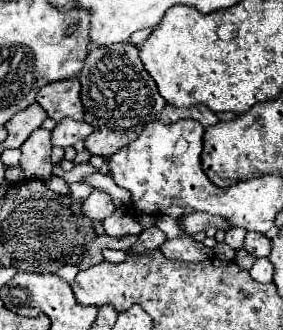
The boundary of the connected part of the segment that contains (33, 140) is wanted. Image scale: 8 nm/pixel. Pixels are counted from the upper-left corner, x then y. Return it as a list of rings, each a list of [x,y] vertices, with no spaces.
[[[36,129],[20,147],[22,159],[20,167],[24,169],[26,177],[36,177],[42,181],[48,181],[52,175],[52,141],[50,141],[48,129]]]

